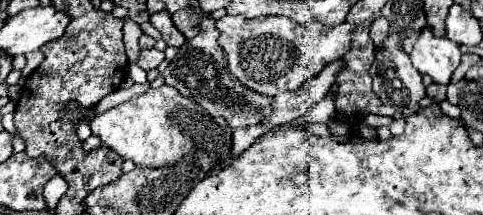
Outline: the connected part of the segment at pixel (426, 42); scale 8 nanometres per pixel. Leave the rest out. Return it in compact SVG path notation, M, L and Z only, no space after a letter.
M425 27L415 41L409 59L421 75L429 75L435 83L447 85L461 61L461 51L457 43L447 37L435 37L431 29Z

